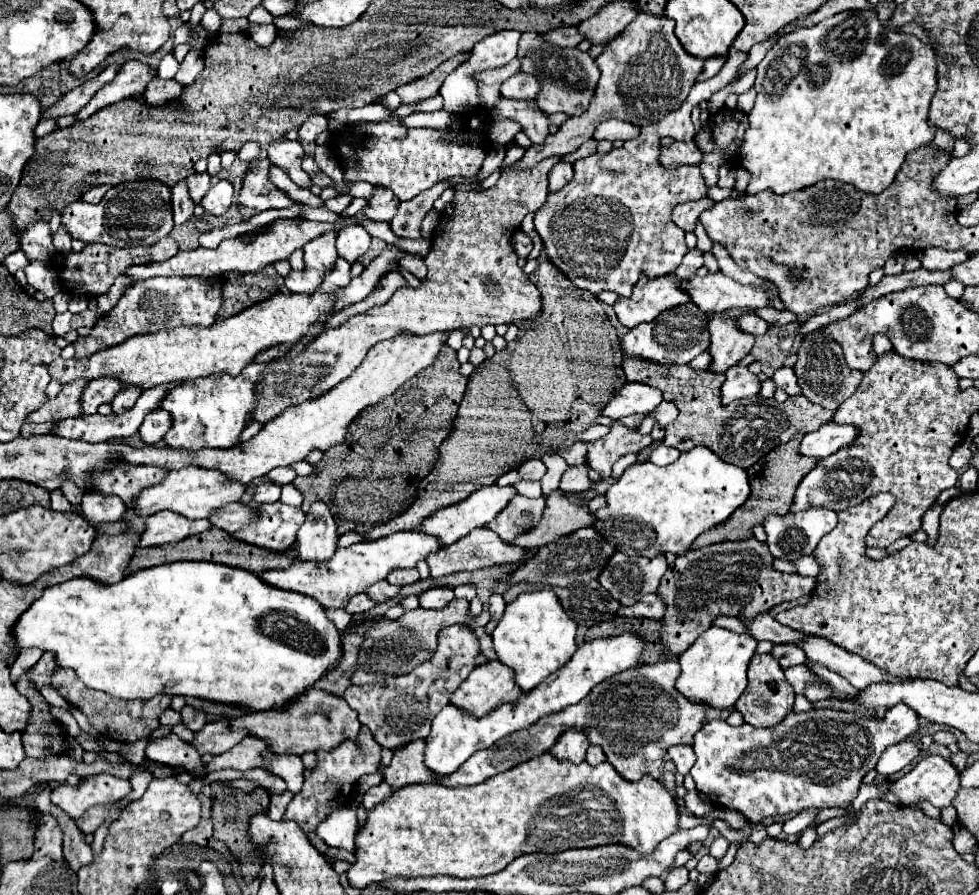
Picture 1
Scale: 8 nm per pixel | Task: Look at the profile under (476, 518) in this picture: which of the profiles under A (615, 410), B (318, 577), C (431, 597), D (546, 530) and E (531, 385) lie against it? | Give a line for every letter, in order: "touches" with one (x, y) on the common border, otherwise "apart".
A: apart
B: touches (428, 535)
C: apart
D: apart
E: touches (452, 504)

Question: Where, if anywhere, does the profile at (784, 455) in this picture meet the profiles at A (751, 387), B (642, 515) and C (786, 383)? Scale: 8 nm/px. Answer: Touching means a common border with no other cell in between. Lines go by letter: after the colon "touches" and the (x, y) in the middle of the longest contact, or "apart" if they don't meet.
A: apart
B: touches (729, 516)
C: apart

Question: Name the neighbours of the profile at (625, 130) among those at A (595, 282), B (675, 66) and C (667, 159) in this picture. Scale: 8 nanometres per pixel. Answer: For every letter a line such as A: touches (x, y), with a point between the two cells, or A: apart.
A: touches (633, 137)
B: touches (615, 119)
C: apart

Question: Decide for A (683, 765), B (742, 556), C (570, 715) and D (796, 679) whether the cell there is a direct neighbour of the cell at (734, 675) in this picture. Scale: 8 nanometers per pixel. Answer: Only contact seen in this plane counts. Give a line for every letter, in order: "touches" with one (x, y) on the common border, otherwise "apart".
A: apart
B: touches (694, 641)
C: touches (682, 693)
D: apart

